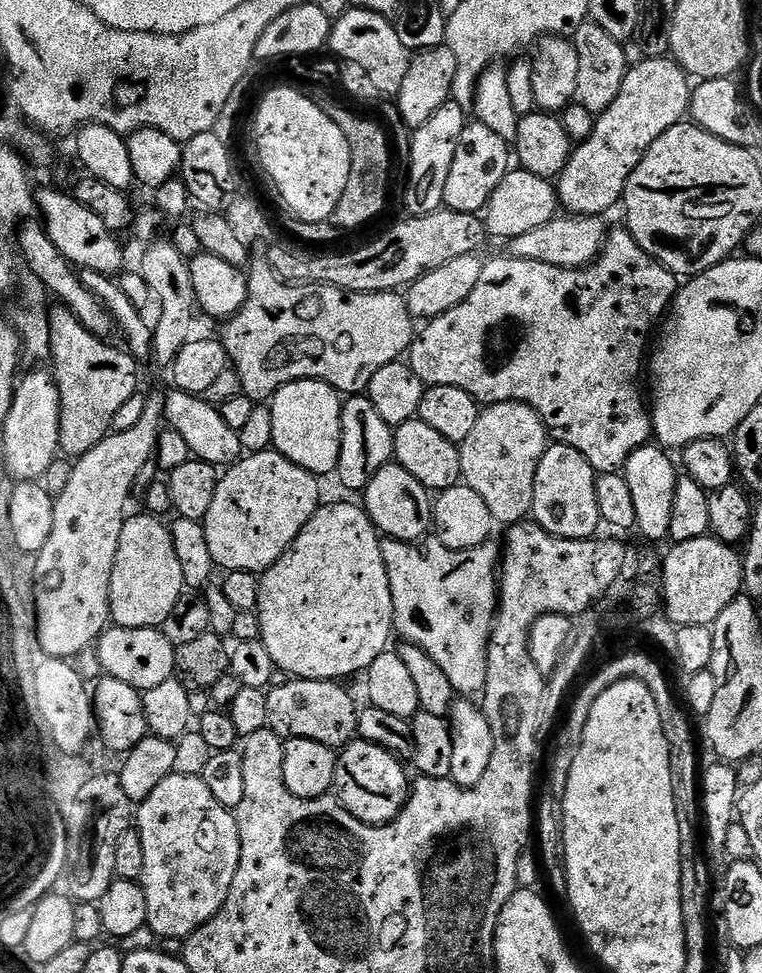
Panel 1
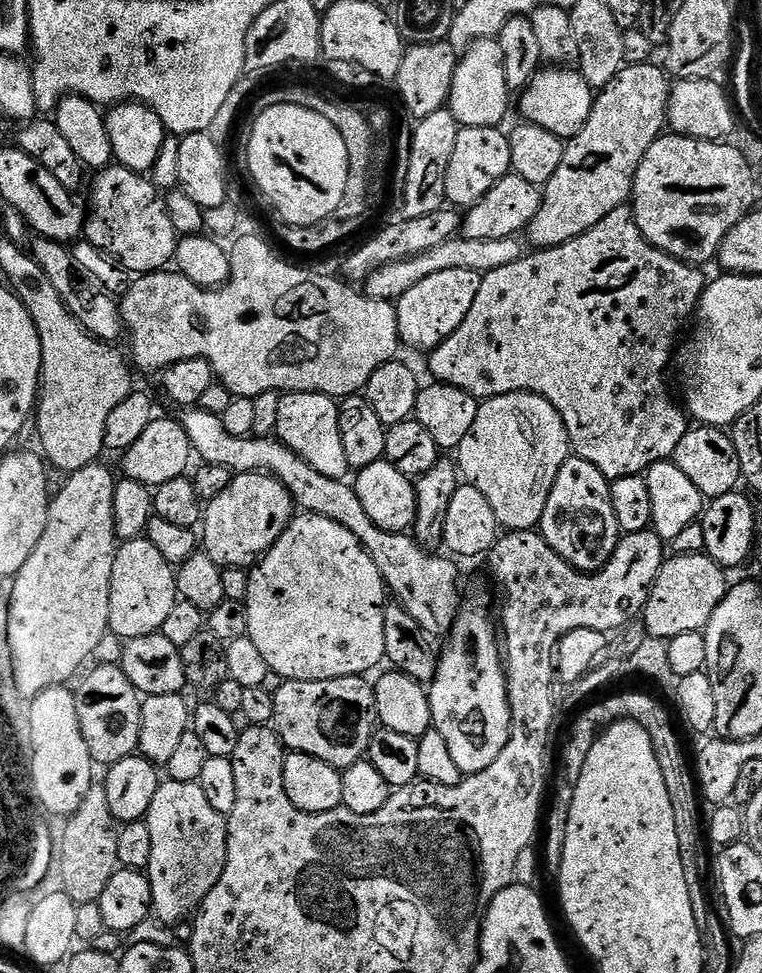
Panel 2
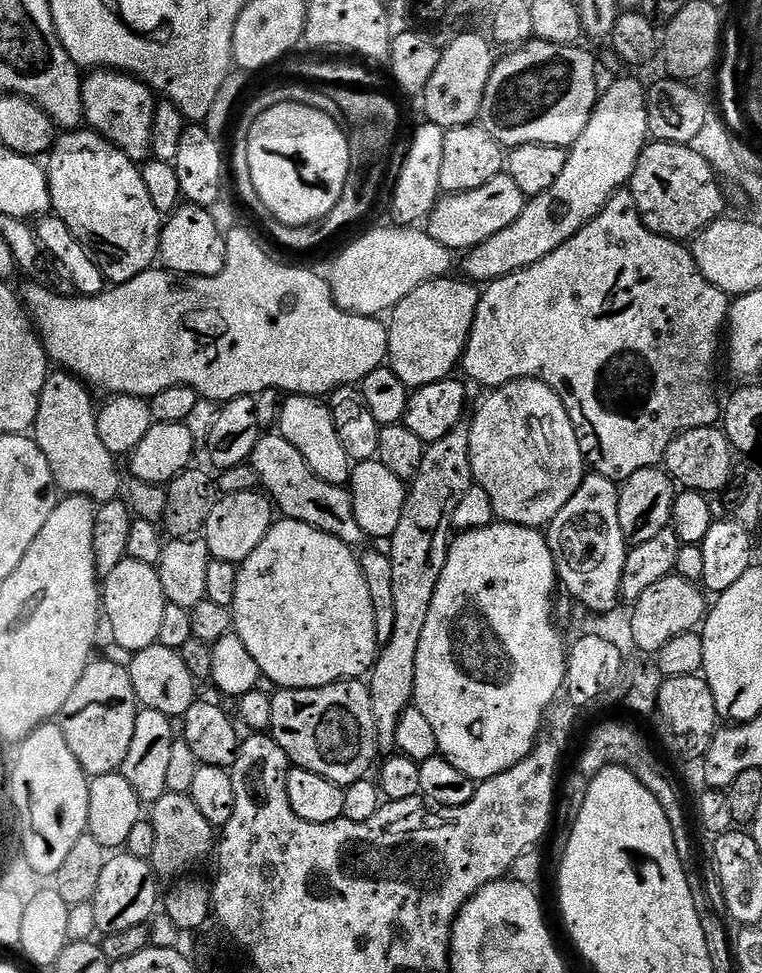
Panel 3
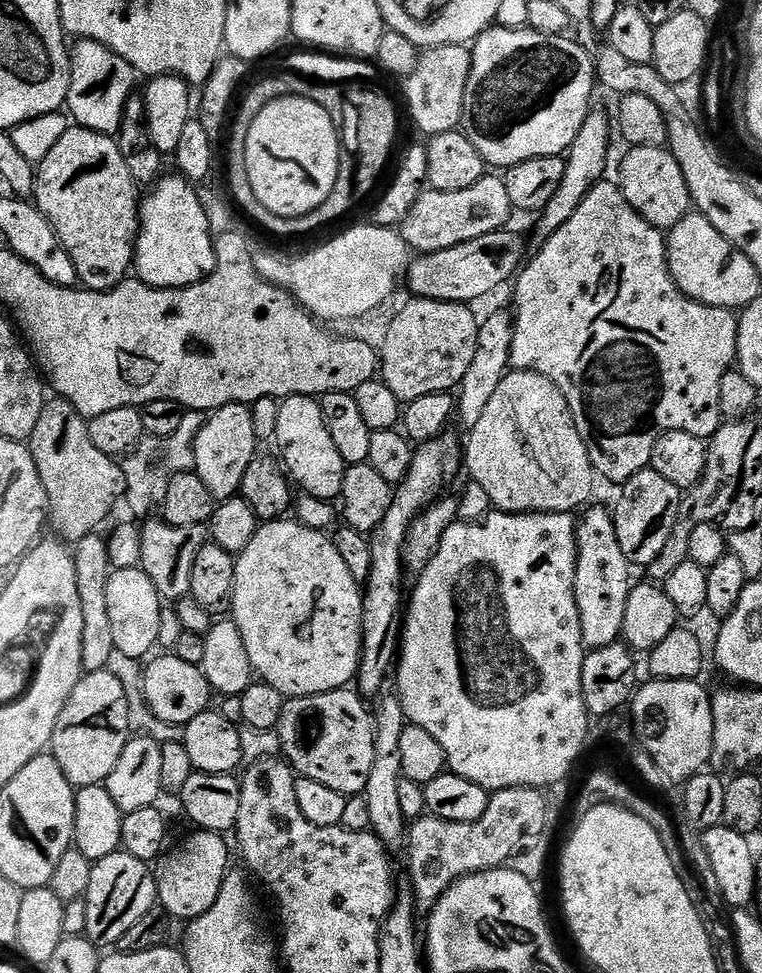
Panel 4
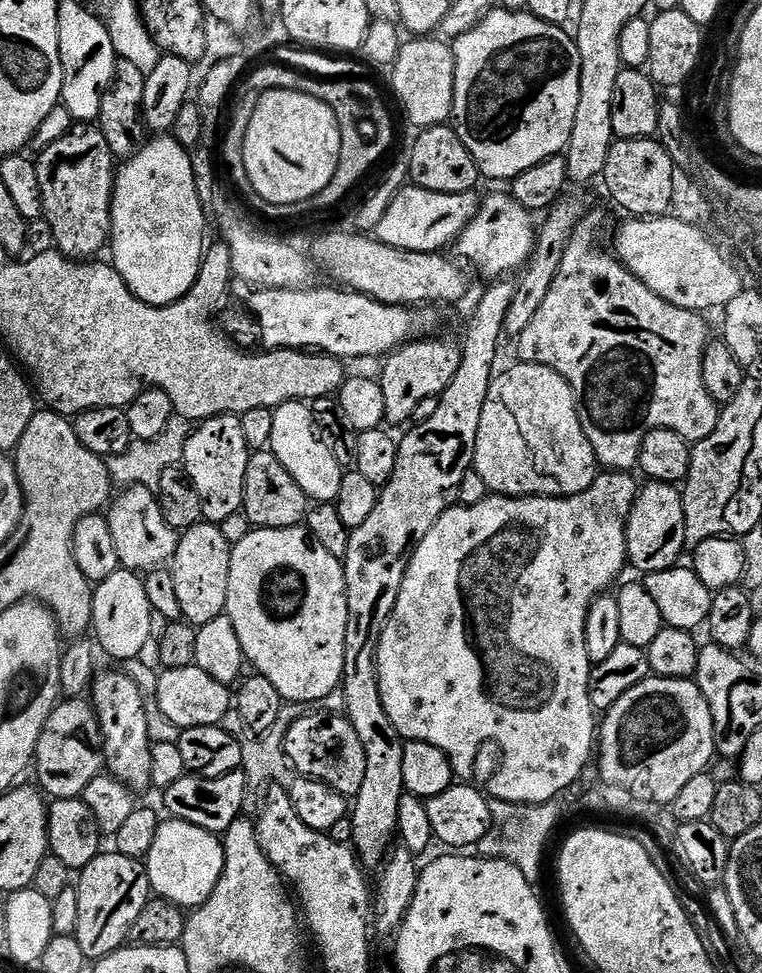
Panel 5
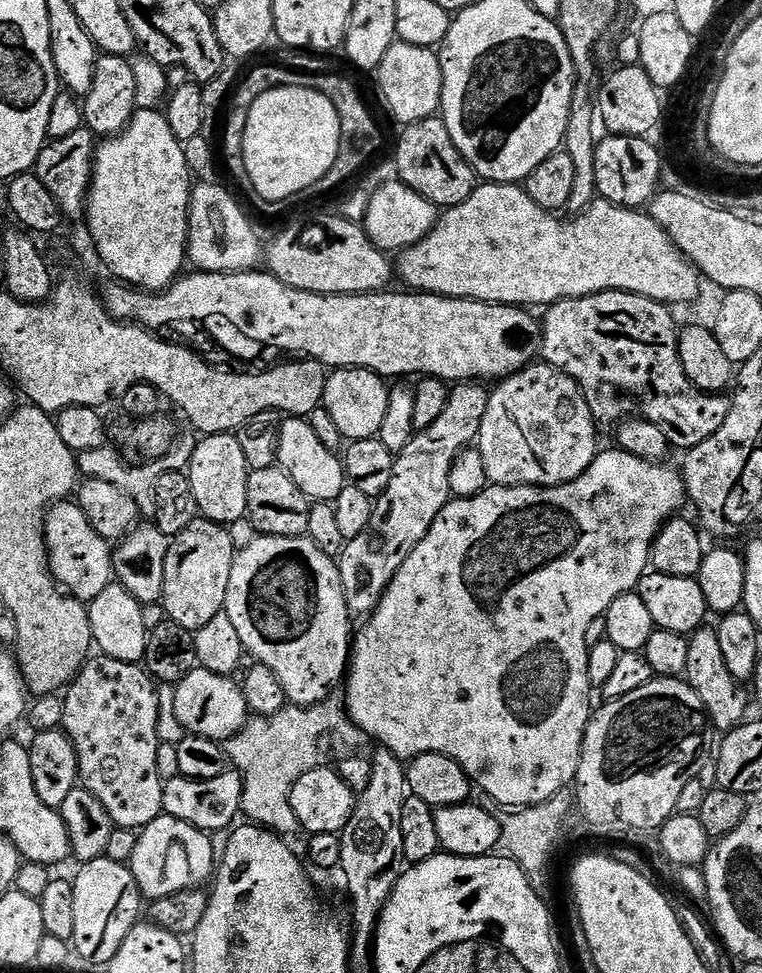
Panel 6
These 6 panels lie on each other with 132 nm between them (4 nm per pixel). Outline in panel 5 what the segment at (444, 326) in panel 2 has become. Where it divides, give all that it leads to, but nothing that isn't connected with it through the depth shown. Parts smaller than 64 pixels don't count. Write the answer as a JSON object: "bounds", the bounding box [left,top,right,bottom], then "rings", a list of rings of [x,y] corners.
{"bounds":[378,338,461,425],"rings":[[[421,338],[413,340],[397,348],[383,361],[384,369],[378,373],[382,386],[382,399],[386,401],[385,421],[390,425],[407,425],[412,420],[414,410],[418,410],[426,398],[441,396],[450,386],[454,374],[458,374],[461,358],[461,345],[452,340],[436,340],[437,338]]]}

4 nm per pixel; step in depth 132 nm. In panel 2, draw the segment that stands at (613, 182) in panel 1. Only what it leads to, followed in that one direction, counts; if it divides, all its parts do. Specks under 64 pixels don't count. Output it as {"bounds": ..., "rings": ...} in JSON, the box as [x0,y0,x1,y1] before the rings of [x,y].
{"bounds":[526,63,670,249],"rings":[[[654,63],[624,66],[605,88],[599,89],[592,102],[590,118],[586,118],[578,135],[565,143],[562,162],[554,173],[554,178],[543,185],[538,214],[534,214],[526,229],[527,243],[533,249],[564,244],[564,236],[572,240],[578,238],[578,234],[586,234],[590,226],[598,226],[598,222],[602,222],[602,218],[606,218],[610,210],[625,207],[629,203],[638,166],[642,158],[646,158],[646,150],[650,150],[653,142],[665,131],[668,122],[670,77],[659,63]]]}

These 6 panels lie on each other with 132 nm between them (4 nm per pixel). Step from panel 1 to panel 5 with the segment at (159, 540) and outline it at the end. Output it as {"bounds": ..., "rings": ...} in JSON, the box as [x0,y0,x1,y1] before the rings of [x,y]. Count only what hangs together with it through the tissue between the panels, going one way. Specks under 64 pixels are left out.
{"bounds":[92,570,152,660],"rings":[[[117,570],[110,578],[99,581],[92,593],[92,627],[99,651],[116,660],[132,660],[150,644],[152,603],[146,594],[144,580],[137,573]]]}

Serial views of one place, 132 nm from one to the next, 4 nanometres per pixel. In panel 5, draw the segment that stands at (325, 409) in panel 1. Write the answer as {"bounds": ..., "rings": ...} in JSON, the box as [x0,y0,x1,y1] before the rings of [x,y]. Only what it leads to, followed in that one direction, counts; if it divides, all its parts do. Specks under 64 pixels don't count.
{"bounds":[268,400,345,504],"rings":[[[291,400],[285,404],[279,404],[273,414],[274,426],[270,433],[268,448],[286,466],[290,478],[302,486],[309,501],[316,504],[330,504],[338,498],[338,490],[342,490],[342,478],[345,469],[334,458],[330,446],[326,446],[320,428],[311,407],[305,401]]]}

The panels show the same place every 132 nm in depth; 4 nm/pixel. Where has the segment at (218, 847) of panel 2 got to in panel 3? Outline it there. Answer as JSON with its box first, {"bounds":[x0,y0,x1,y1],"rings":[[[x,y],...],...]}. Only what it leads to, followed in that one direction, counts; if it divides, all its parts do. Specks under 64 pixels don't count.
{"bounds":[150,791,218,877],"rings":[[[167,791],[151,805],[150,812],[155,835],[154,852],[150,863],[157,877],[180,876],[183,872],[198,867],[211,852],[213,855],[218,844],[217,833],[212,824],[206,822],[198,806],[194,806],[191,796]]]}

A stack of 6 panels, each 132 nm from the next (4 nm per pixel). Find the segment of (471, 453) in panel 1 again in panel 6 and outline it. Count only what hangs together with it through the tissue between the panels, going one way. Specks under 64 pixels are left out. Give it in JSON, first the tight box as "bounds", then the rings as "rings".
{"bounds":[478,362,596,488],"rings":[[[533,362],[521,372],[499,381],[491,389],[486,414],[478,437],[478,450],[486,466],[489,485],[505,488],[556,488],[578,478],[594,462],[596,448],[596,419],[590,414],[590,406],[576,381],[565,372],[543,362]]]}

